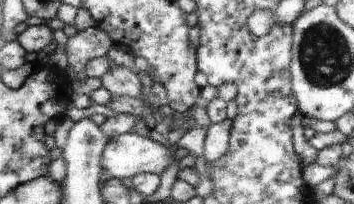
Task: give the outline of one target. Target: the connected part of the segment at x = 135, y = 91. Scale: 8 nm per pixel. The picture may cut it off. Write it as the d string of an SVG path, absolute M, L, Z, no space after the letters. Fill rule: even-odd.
M116 66L115 69L109 68L100 79L102 87L112 95L140 99L143 96L144 88L137 72L131 72L123 66Z

